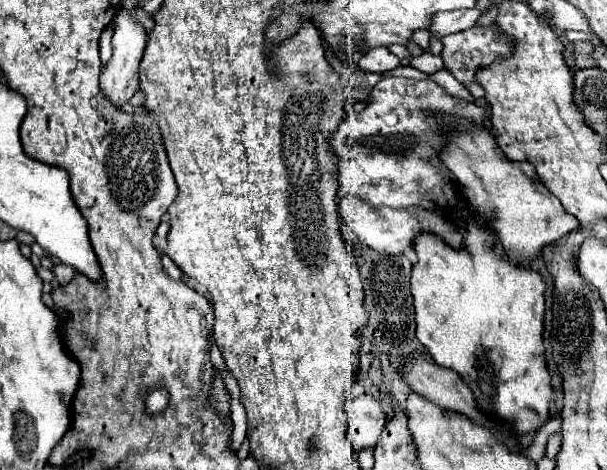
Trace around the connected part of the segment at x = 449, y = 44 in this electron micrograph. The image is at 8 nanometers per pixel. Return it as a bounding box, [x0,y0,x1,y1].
[441,24,513,98]

